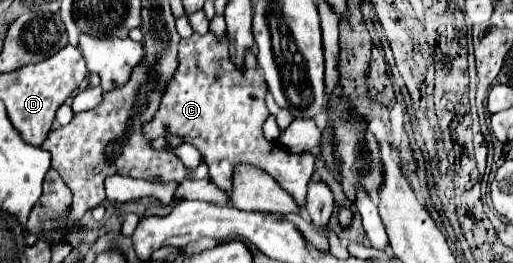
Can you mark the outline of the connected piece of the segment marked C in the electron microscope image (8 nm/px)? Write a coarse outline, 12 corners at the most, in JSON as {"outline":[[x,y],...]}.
{"outline":[[227,36],[179,42],[179,66],[143,136],[195,146],[231,188],[251,164],[305,204],[315,154],[283,154],[255,52]]}

